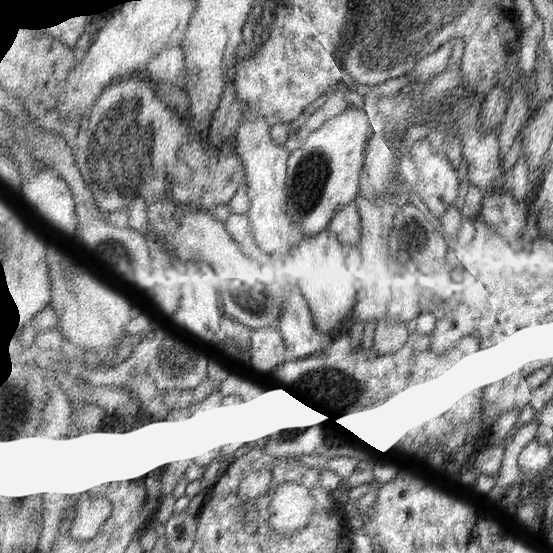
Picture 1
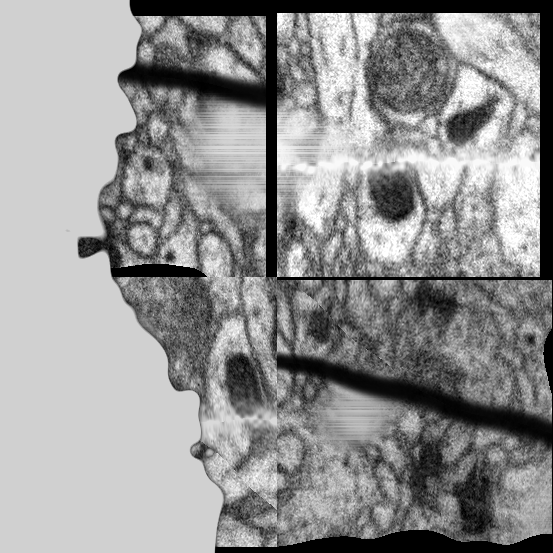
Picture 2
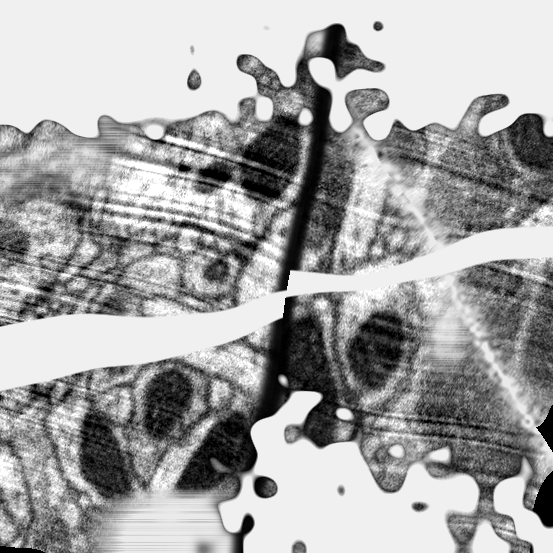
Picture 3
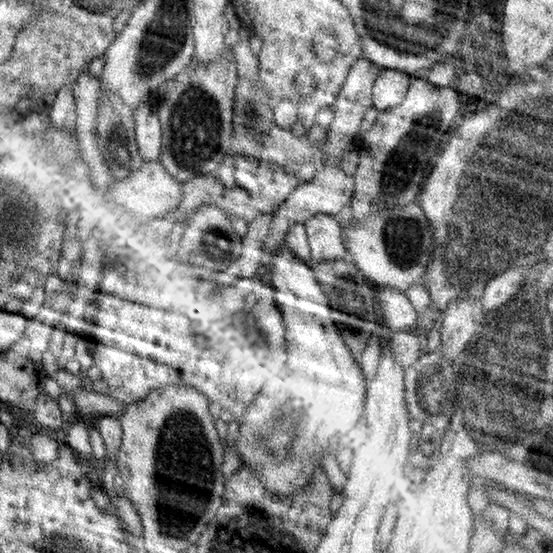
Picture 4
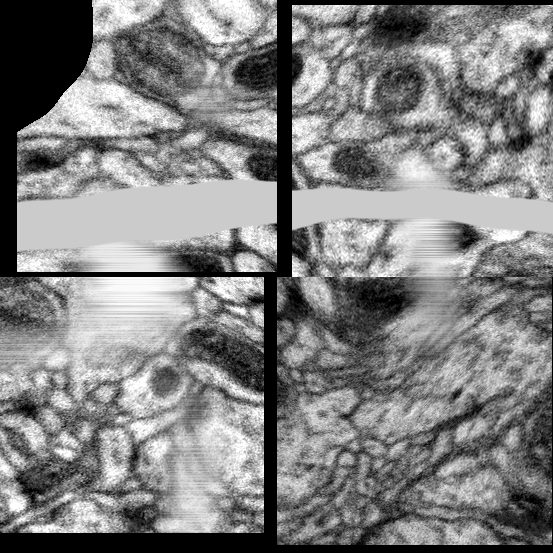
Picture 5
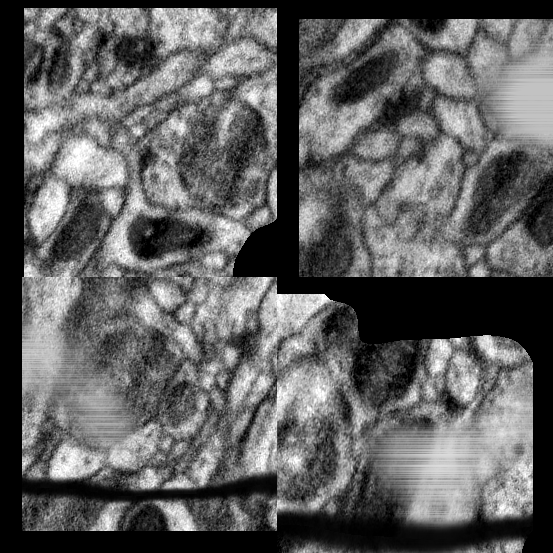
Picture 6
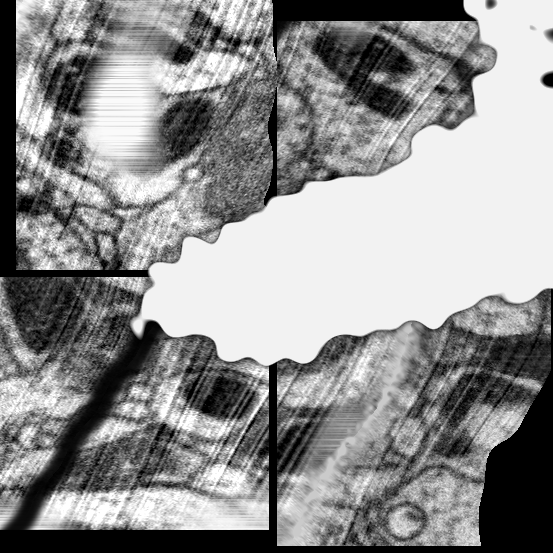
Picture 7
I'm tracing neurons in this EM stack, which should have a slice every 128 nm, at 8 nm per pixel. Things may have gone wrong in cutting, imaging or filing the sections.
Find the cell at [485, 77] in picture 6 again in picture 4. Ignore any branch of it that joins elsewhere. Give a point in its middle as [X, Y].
[323, 239]

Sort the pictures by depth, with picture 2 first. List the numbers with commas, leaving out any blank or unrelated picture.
2, 5, 1, 3, 7, 4, 6

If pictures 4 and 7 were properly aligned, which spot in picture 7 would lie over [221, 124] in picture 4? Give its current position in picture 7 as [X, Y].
[101, 53]

